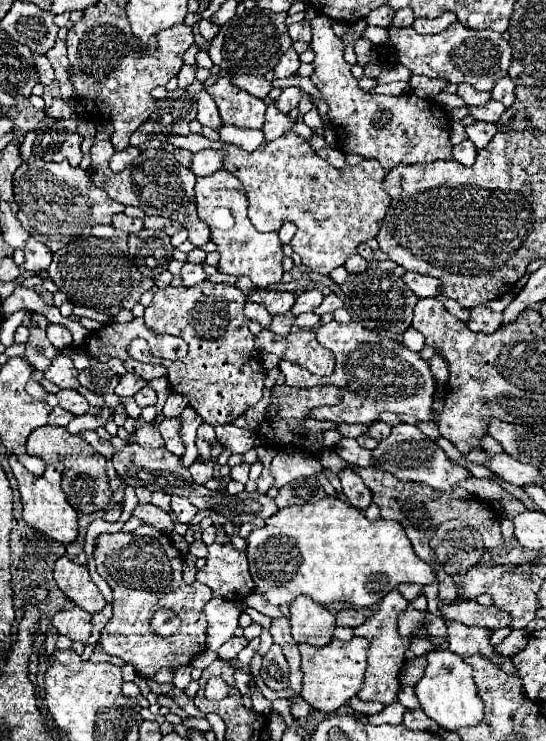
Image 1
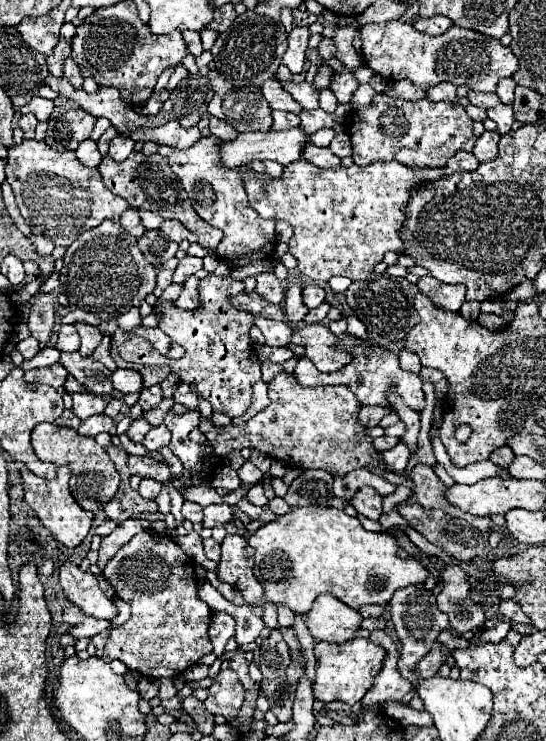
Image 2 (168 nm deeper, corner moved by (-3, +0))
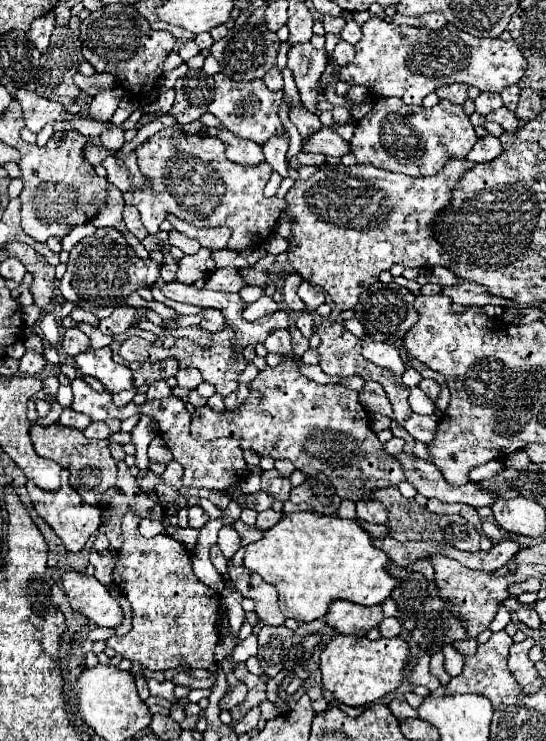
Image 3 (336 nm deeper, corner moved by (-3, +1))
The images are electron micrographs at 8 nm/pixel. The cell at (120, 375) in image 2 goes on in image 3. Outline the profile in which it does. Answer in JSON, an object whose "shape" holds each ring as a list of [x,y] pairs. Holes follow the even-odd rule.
{"shape":[[[102,347],[98,351],[90,349],[76,357],[76,365],[84,375],[98,379],[108,393],[120,393],[124,389],[132,389],[132,373],[128,367],[122,367],[112,361],[110,347]]]}

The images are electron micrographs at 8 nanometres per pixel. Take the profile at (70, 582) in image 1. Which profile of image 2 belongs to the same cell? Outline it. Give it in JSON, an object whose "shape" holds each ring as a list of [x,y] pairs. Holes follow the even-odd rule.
{"shape":[[[64,562],[60,566],[60,586],[68,600],[74,602],[86,616],[112,620],[118,614],[114,602],[108,600],[100,590],[96,576],[80,570],[72,562]]]}

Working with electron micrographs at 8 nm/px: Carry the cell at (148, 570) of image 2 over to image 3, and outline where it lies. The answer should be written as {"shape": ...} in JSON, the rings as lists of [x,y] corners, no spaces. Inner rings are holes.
{"shape":[[[128,511],[122,521],[124,545],[118,551],[114,583],[132,603],[132,631],[124,637],[110,637],[106,645],[130,661],[138,661],[150,671],[168,671],[182,665],[208,669],[214,663],[214,647],[220,641],[220,593],[206,587],[192,571],[190,553],[172,537],[142,537],[138,533],[140,515]]]}

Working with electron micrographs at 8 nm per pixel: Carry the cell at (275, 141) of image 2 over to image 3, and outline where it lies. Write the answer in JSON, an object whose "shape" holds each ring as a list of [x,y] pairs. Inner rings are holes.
{"shape":[[[324,127],[322,131],[314,133],[310,139],[304,139],[304,151],[342,157],[350,153],[350,143],[346,143],[332,127]]]}

